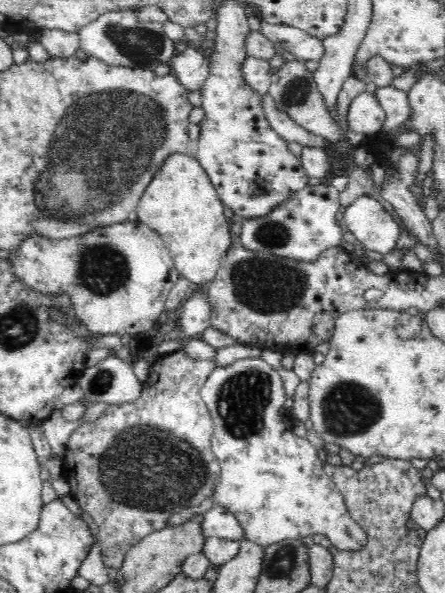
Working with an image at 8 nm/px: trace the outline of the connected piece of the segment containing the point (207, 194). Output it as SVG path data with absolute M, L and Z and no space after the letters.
M171 152L152 175L150 183L135 205L139 220L160 234L170 250L180 276L186 276L192 283L206 285L216 274L226 250L230 247L230 230L224 216L224 204L217 195L211 179L200 162L188 152Z

